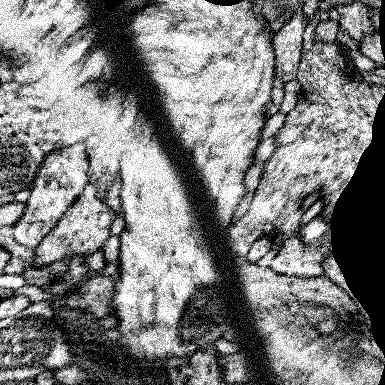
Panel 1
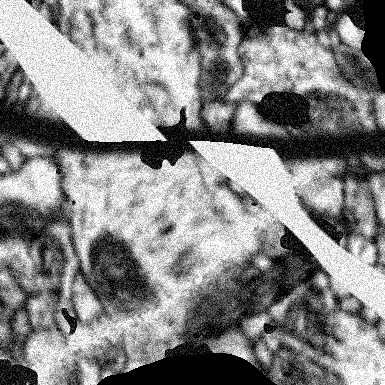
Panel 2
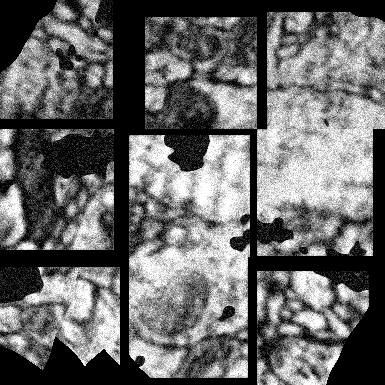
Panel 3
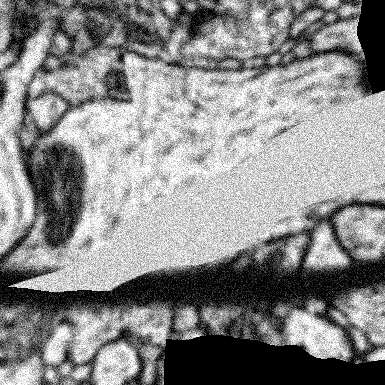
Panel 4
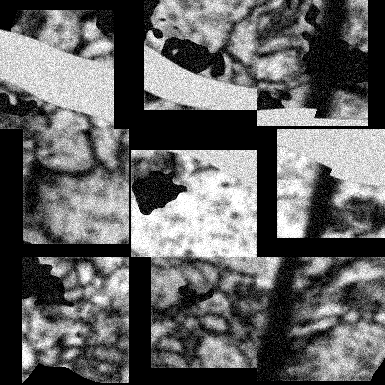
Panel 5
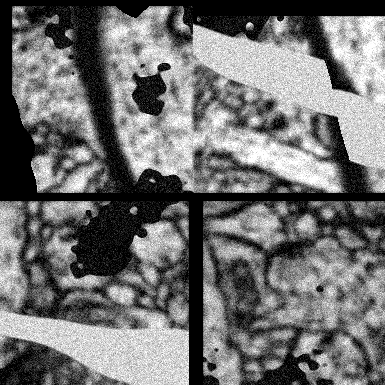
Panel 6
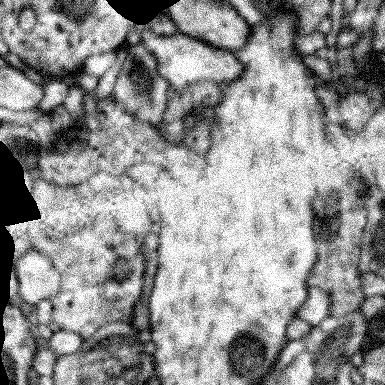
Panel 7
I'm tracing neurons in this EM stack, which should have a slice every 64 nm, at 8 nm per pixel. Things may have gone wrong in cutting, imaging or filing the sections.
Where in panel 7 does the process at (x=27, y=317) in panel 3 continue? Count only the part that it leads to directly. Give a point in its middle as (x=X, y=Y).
(x=36, y=275)

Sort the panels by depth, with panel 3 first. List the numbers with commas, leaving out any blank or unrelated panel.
3, 2, 1, 6, 4, 5, 7

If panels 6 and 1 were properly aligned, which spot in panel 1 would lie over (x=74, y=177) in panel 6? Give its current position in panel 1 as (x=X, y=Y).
(x=264, y=269)

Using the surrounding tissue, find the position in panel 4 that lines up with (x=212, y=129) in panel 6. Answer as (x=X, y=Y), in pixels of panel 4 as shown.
(x=46, y=12)

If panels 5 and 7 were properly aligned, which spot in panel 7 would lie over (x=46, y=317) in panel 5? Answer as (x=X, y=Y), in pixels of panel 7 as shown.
(x=358, y=8)

